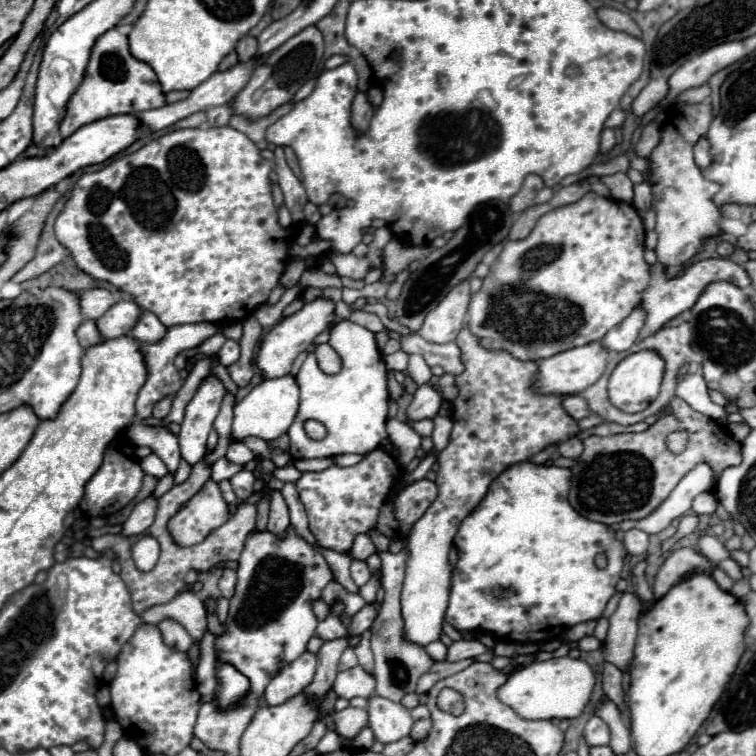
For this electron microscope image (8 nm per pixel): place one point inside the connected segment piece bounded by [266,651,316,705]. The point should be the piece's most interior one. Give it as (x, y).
(291, 678)

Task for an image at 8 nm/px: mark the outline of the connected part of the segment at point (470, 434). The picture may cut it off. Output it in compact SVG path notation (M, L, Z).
M466 327L458 333L456 343L462 349L466 371L456 377L460 395L454 399L454 429L448 447L438 457L438 499L406 537L410 559L400 597L404 639L420 647L438 641L442 635L452 575L448 553L464 517L482 501L490 483L506 467L526 461L546 445L562 443L580 431L576 421L562 411L562 399L530 391L530 379L534 379L534 367L538 367L534 361L518 361L506 351L488 351Z

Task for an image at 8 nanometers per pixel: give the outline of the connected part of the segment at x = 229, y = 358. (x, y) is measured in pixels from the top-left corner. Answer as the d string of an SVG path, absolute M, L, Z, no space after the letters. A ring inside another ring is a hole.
M228 339L228 341L222 345L222 349L218 351L218 361L220 361L224 367L236 363L238 357L240 357L240 345L238 345L238 341L232 341L232 339Z

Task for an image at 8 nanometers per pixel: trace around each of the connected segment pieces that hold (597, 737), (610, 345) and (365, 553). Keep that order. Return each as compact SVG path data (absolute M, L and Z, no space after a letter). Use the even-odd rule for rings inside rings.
M594 715L594 717L590 717L590 721L584 727L584 737L586 737L586 743L590 747L594 747L594 745L608 745L610 729L606 727L606 723L602 719L598 719Z
M638 307L614 329L610 329L604 337L602 337L602 347L606 347L608 351L628 351L636 339L638 339L638 331L642 329L642 311L638 311Z
M358 535L358 537L356 537L356 541L354 541L354 545L352 545L352 557L360 559L360 561L366 561L374 551L376 551L376 547L374 547L374 543L370 541L368 535Z

